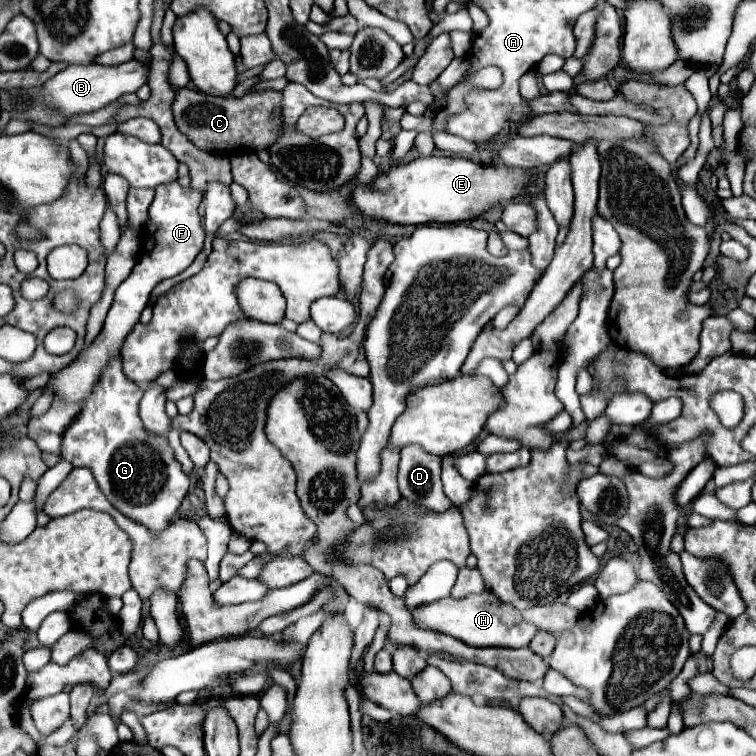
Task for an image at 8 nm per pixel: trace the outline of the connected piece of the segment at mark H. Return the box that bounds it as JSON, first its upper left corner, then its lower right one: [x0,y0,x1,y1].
[414,590,538,648]

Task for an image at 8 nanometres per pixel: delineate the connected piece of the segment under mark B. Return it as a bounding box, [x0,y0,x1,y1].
[32,60,150,114]

